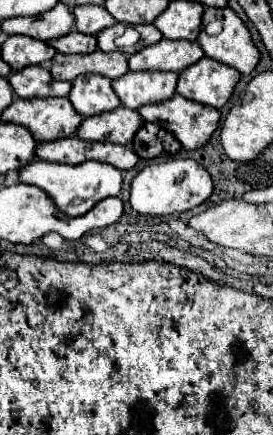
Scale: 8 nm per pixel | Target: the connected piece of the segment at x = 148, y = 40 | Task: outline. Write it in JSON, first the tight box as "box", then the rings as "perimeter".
{"box":[129,24,163,52],"perimeter":[[[139,24],[139,26],[133,26],[133,28],[141,34],[141,38],[133,46],[133,50],[129,50],[129,52],[135,52],[135,50],[139,50],[143,46],[151,46],[151,44],[155,44],[155,42],[159,42],[163,38],[163,34],[153,24]]]}

